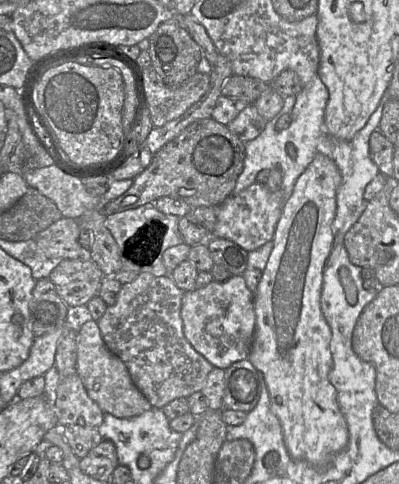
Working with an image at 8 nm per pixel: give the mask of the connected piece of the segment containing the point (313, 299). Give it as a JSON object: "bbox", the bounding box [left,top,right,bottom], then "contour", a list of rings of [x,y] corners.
{"bbox":[248,153,349,468],"contour":[[[318,153],[315,155],[314,159],[307,166],[304,172],[298,177],[292,194],[285,201],[282,208],[282,214],[277,223],[275,234],[272,240],[273,249],[271,255],[265,269],[262,271],[261,280],[254,294],[256,324],[251,350],[248,356],[248,360],[251,362],[251,364],[256,368],[256,370],[263,374],[269,392],[270,409],[280,421],[283,431],[283,440],[287,452],[294,460],[306,461],[316,468],[325,468],[328,466],[332,458],[347,446],[349,440],[348,427],[337,402],[336,390],[328,378],[329,372],[333,365],[330,350],[332,331],[321,311],[320,305],[323,286],[323,269],[333,246],[332,224],[336,215],[336,194],[341,182],[342,176],[335,162],[328,156]]]}

